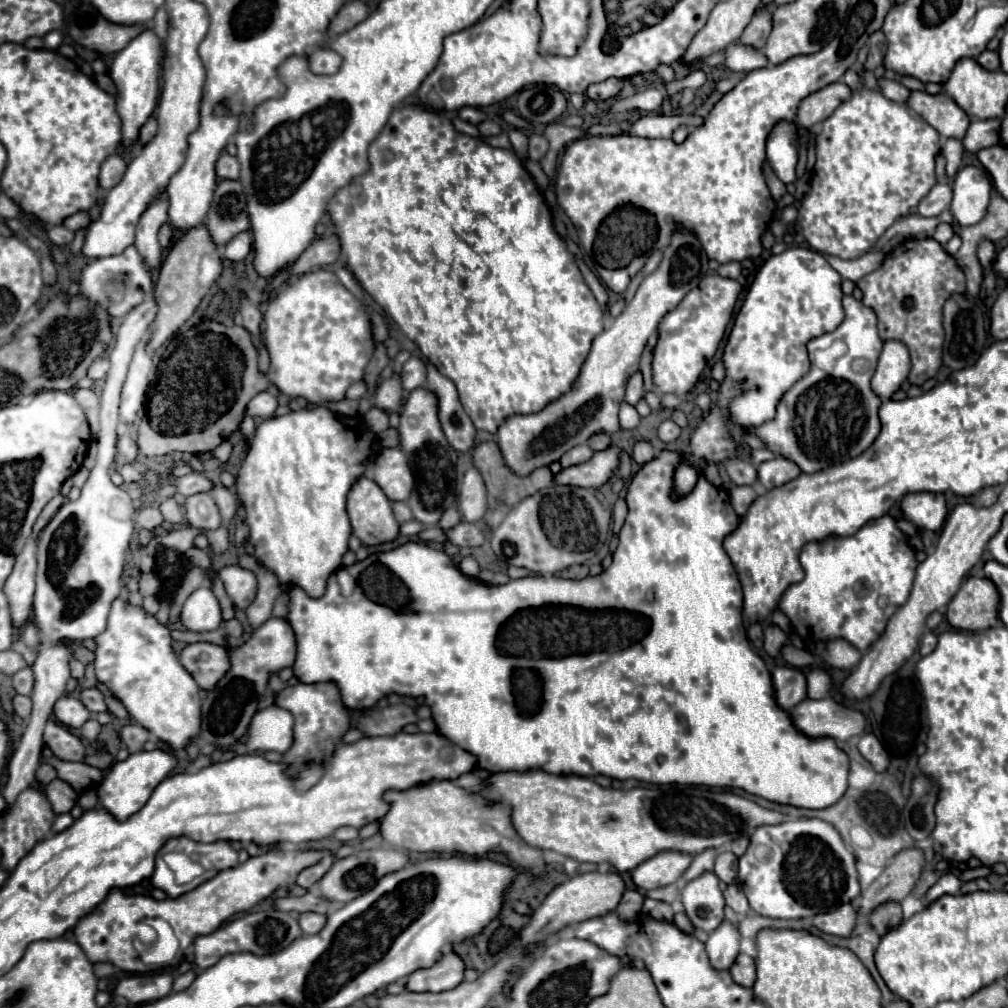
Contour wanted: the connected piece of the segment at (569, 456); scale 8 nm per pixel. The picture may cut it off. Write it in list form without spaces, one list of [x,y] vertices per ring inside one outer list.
[[[582,443],[582,445],[576,445],[570,451],[566,451],[562,455],[560,463],[562,463],[562,467],[570,467],[570,465],[578,465],[578,463],[588,461],[592,455],[594,455],[594,451],[590,449],[590,445],[588,443]]]

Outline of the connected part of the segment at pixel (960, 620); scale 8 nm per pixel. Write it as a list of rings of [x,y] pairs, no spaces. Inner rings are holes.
[[[968,577],[954,599],[948,603],[946,619],[952,627],[964,631],[980,631],[998,619],[998,591],[990,579]]]

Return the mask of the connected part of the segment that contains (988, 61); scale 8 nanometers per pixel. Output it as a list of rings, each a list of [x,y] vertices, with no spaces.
[[[985,50],[977,58],[977,62],[987,70],[993,71],[1000,68],[1000,59],[998,53],[991,50]]]

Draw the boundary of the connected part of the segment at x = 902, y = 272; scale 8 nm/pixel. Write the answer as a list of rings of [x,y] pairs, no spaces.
[[[906,239],[884,263],[864,275],[858,281],[860,291],[864,293],[862,303],[878,315],[878,333],[884,341],[898,339],[902,341],[912,357],[912,371],[908,381],[912,385],[922,385],[926,379],[934,377],[942,365],[942,305],[950,293],[966,291],[966,277],[942,245],[934,239]]]

